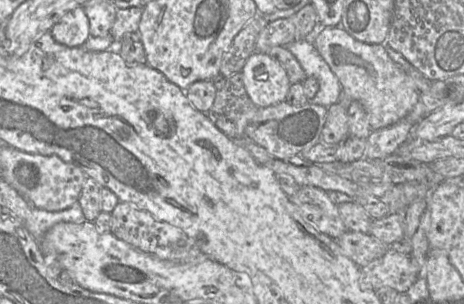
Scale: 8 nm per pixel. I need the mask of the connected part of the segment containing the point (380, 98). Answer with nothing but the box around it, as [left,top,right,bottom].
[309,26,418,130]

